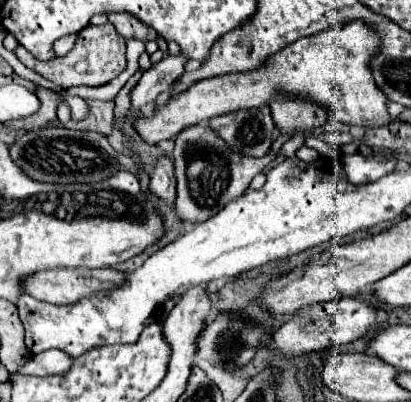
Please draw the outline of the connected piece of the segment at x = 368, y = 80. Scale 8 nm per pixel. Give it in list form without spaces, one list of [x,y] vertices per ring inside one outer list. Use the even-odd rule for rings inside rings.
[[[352,22],[342,28],[296,40],[282,52],[274,54],[260,70],[222,74],[194,82],[194,86],[188,86],[182,94],[176,94],[168,102],[156,106],[152,116],[140,114],[134,118],[134,128],[146,144],[158,144],[160,140],[174,138],[174,134],[180,130],[202,120],[244,108],[264,106],[274,98],[274,94],[306,96],[322,106],[328,106],[336,120],[350,126],[388,126],[392,122],[386,110],[388,98],[382,94],[382,90],[378,90],[368,64],[370,58],[374,58],[378,46],[380,38],[364,22]]]

